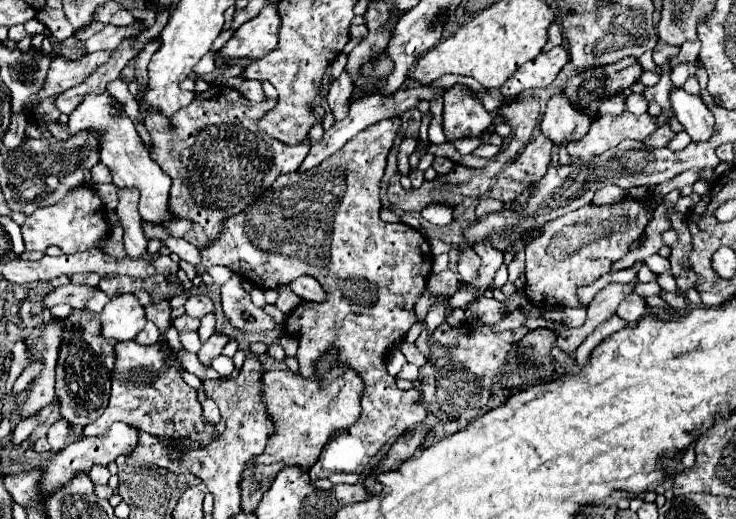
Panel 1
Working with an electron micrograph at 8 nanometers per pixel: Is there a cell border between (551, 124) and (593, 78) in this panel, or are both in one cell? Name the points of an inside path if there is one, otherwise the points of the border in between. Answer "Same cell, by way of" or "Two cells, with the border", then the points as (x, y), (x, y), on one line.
Two cells, with the border (563, 92), (568, 101), (570, 101), (570, 104), (572, 104), (572, 107), (575, 107), (580, 113), (593, 118)

